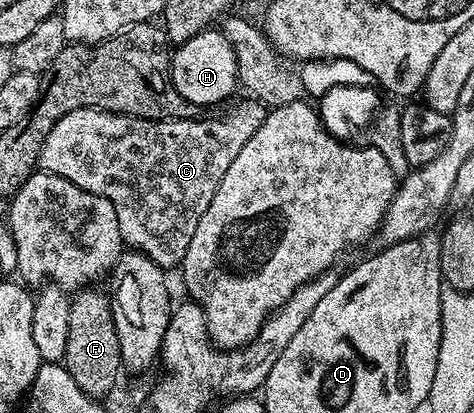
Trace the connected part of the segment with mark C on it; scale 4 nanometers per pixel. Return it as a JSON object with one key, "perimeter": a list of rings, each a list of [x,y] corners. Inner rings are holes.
{"perimeter":[[[251,96],[243,100],[245,102],[226,111],[221,118],[197,116],[151,122],[149,118],[131,118],[111,114],[109,110],[66,112],[46,135],[38,166],[45,174],[57,174],[70,180],[70,184],[78,184],[78,188],[86,188],[86,192],[94,192],[94,196],[110,200],[114,212],[118,212],[118,228],[124,246],[140,251],[168,272],[171,266],[179,267],[183,263],[186,248],[190,248],[190,240],[194,240],[198,220],[202,220],[202,212],[210,208],[210,200],[214,200],[214,192],[218,192],[226,168],[234,164],[234,156],[242,152],[246,140],[264,123],[264,103]]]}

